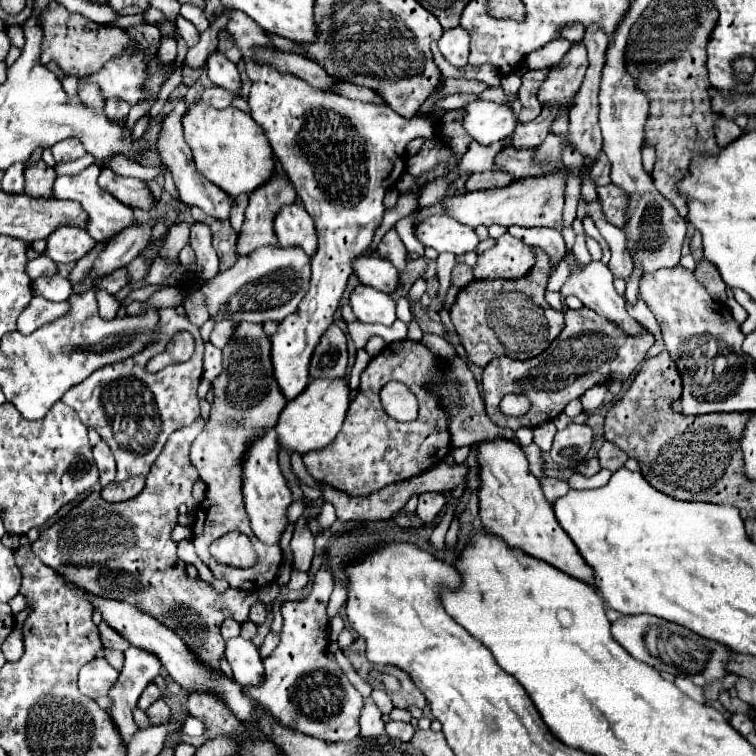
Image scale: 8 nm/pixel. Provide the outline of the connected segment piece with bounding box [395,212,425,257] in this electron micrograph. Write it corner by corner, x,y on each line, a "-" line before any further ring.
413,212
409,216
403,218
403,222
398,222
395,225
395,229
403,243
406,245
407,251
415,252
419,255
419,257
423,257
425,247
413,234
413,220
415,219
416,215
417,212

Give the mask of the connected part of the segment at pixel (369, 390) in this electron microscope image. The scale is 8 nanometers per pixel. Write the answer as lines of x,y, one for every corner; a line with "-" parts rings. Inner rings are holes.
405,339
387,345
377,357
371,359
367,369
363,371
359,391
349,405
345,423
335,441
325,449
309,451
303,455
307,473
315,481
331,485
347,495
365,497
383,489
385,485
425,473
427,469
431,469
431,465
439,463
451,447
447,411
439,407
431,391
423,389
423,383
433,373
433,367
437,369
439,365
441,359
435,357
421,343
-
391,379
411,385
411,391
419,401
419,417
413,423
401,423
391,419
379,403
379,389

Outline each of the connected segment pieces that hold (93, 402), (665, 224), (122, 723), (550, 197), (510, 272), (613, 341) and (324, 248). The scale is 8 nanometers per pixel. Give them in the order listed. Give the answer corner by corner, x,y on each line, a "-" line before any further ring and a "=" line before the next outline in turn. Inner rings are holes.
173,307
157,309
157,315
161,319
153,331
155,341
151,341
151,345
127,357
125,361
99,367
85,381
71,387
63,395
63,401
79,413
81,421
87,427
93,427
111,447
117,461
117,475
113,483
123,483
131,477
145,477
151,469
151,463
155,463
157,455
161,453
167,437
173,431
191,425
201,417
197,387
203,373
205,341
199,333
199,327
193,325
187,317
181,317
-
183,329
189,331
197,341
191,361
173,363
157,373
149,373
145,369
145,355
163,351
169,337
173,337
175,331
=
629,7
619,27
615,29
613,41
605,53
605,67
601,77
599,91
599,123
603,133
603,151
607,153
613,169
611,183
617,185
627,195
625,209
625,225
623,233
627,235
627,249
635,263
641,263
645,273
653,273
657,269
675,267
681,259
681,247
685,243
687,221
677,213
677,209
667,201
653,185
653,179
643,169
641,163
641,147
645,143
645,123
649,119
649,97
643,89
639,89
637,81
625,67
625,47
629,39
629,31
633,23
641,17
645,7
=
131,645
125,651
125,665
119,671
119,679
109,689
109,699
113,705
107,709
123,743
129,743
139,731
133,721
133,709
137,707
137,699
143,689
160,674
161,668
155,655
139,647
=
563,167
559,169
559,173
547,173
547,175
539,175
539,177
521,177
515,179
511,185
507,187
495,187
495,189
487,189
487,191
471,191
471,193
463,193
459,197
453,199
445,199
445,207
447,207
447,215
455,217
457,221
469,225
469,227
477,227
477,225
521,225
521,227
553,227
557,231
561,231
563,227
563,219
561,219
561,211
563,211
563,201
565,201
565,185
569,179
569,169
=
505,233
491,249
479,255
473,273
475,279
519,279
531,269
531,265
535,265
531,247
=
581,307
577,311
565,311
565,327
559,337
547,347
539,357
519,361
511,357
495,357
483,371
483,399
487,407
489,419
507,429
521,427
537,427
545,421
553,421
571,399
579,399
589,387
595,383
609,383
613,379
625,381
637,365
645,359
649,347
653,345
653,337
647,333
647,341
631,341
631,337
623,337
611,321
599,317
595,311
-
507,393
523,393
531,401
531,409
521,417
509,417
499,411
499,403
=
231,11
231,19
227,23
227,31
235,37
243,59
247,63
247,75
253,81
251,85
251,97
249,97
249,107
251,107
251,117
263,127
273,153
277,155
283,171
291,179
291,183
297,189
299,199
303,201
307,213
315,221
317,229
317,251
311,257
311,287
307,297
299,303
297,313
291,317
285,317
279,325
279,333
271,337
271,363
273,363
273,375
283,391
285,399
291,401
297,397
299,391
303,391
309,383
309,359
319,343
319,337
327,331
327,327
333,323
333,315
339,307
339,299
345,291
347,279
351,275
351,253
365,253
369,249
375,231
381,225
385,207
383,207
383,195
393,183
401,177
405,171
405,147
411,139
423,135
425,139
435,137
435,123
429,117
399,117
393,109
387,105
373,105
373,103
363,103
363,101
351,101
333,93
319,91
305,81
301,81
295,75
289,73
279,73
275,69
269,69
267,65
257,65
253,63
253,47
257,45
269,45
271,41
267,39
265,31
247,15
241,11

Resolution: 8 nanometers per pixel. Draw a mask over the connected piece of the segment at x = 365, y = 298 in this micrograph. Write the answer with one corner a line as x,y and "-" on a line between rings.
357,285
351,291
349,303
353,307
353,313
359,321
363,323
381,323
381,325
391,325
395,317
395,301
373,287
367,285

